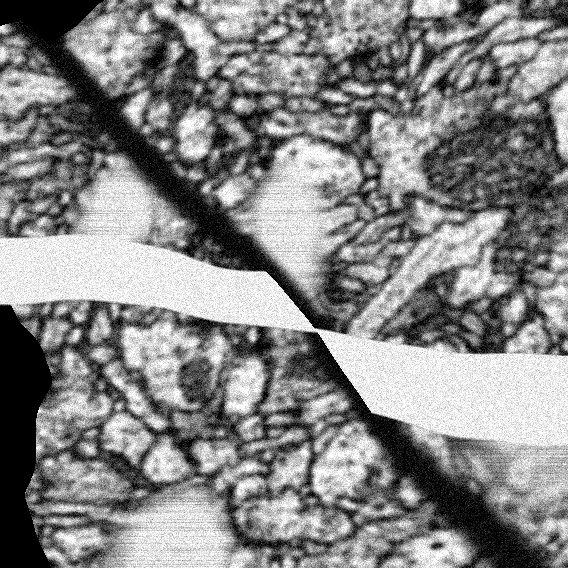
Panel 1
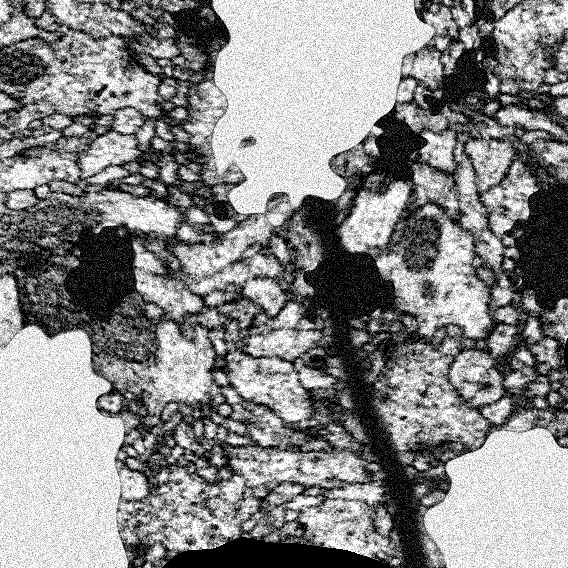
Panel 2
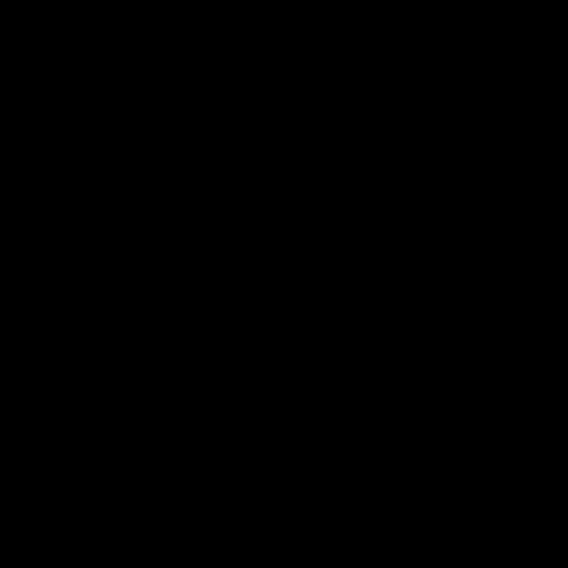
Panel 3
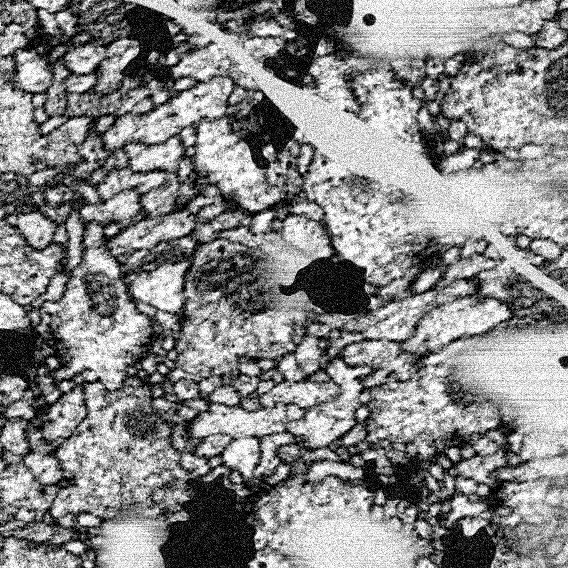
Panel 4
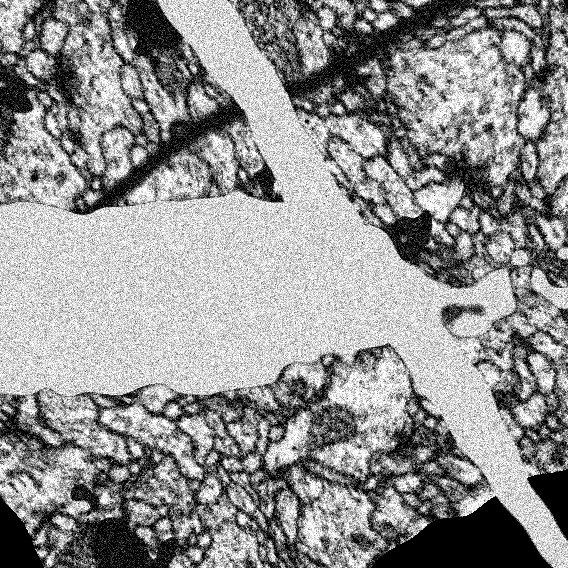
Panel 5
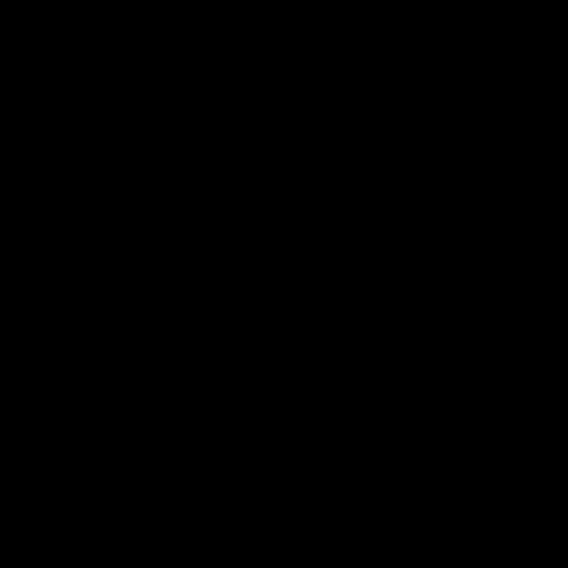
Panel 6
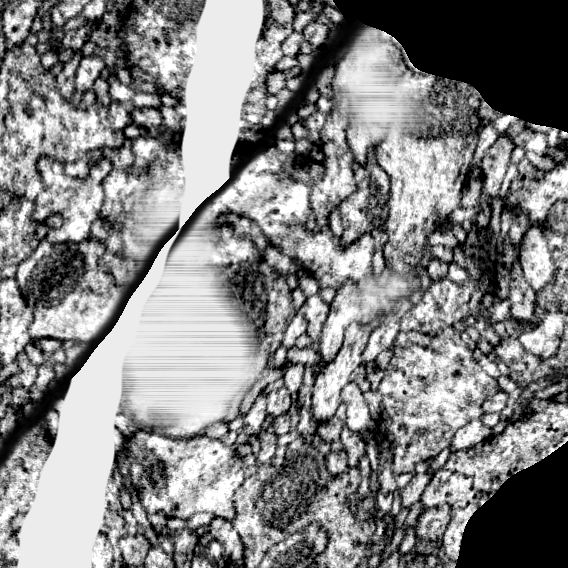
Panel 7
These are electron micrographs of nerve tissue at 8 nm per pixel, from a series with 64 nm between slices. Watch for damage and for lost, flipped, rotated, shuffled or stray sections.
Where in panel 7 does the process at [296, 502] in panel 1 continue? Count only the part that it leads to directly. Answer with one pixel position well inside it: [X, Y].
[11, 337]

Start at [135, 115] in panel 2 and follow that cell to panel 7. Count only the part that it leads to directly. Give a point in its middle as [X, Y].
[146, 117]

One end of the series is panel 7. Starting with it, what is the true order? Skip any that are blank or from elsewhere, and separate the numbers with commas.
7, 5, 4, 2, 1

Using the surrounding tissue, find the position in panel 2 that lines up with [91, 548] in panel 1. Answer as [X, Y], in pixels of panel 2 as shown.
[567, 95]

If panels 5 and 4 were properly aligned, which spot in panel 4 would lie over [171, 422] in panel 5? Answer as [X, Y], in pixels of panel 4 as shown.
[182, 131]

